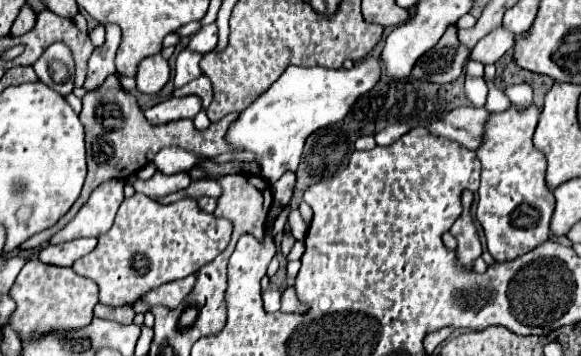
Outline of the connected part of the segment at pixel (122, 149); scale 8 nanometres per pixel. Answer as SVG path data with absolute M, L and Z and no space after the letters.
M110 75L102 87L98 87L98 91L90 91L84 95L82 99L84 107L80 113L80 121L86 129L86 153L88 153L88 177L84 183L84 189L78 197L78 201L72 205L72 209L50 229L36 233L34 237L30 237L26 243L22 243L22 249L36 249L44 243L50 241L50 237L62 229L76 213L78 209L86 203L86 199L90 197L90 193L104 181L108 179L126 179L130 177L134 171L138 171L140 167L144 167L146 163L150 163L154 159L154 155L164 149L164 147L180 147L184 151L192 151L200 157L218 157L222 153L228 153L230 149L224 143L224 135L228 131L228 125L238 117L238 113L230 113L226 117L222 117L218 123L212 123L208 129L198 131L194 127L192 119L178 119L174 123L164 123L154 127L152 123L146 123L144 111L140 109L136 97L128 91L122 89L120 81Z

